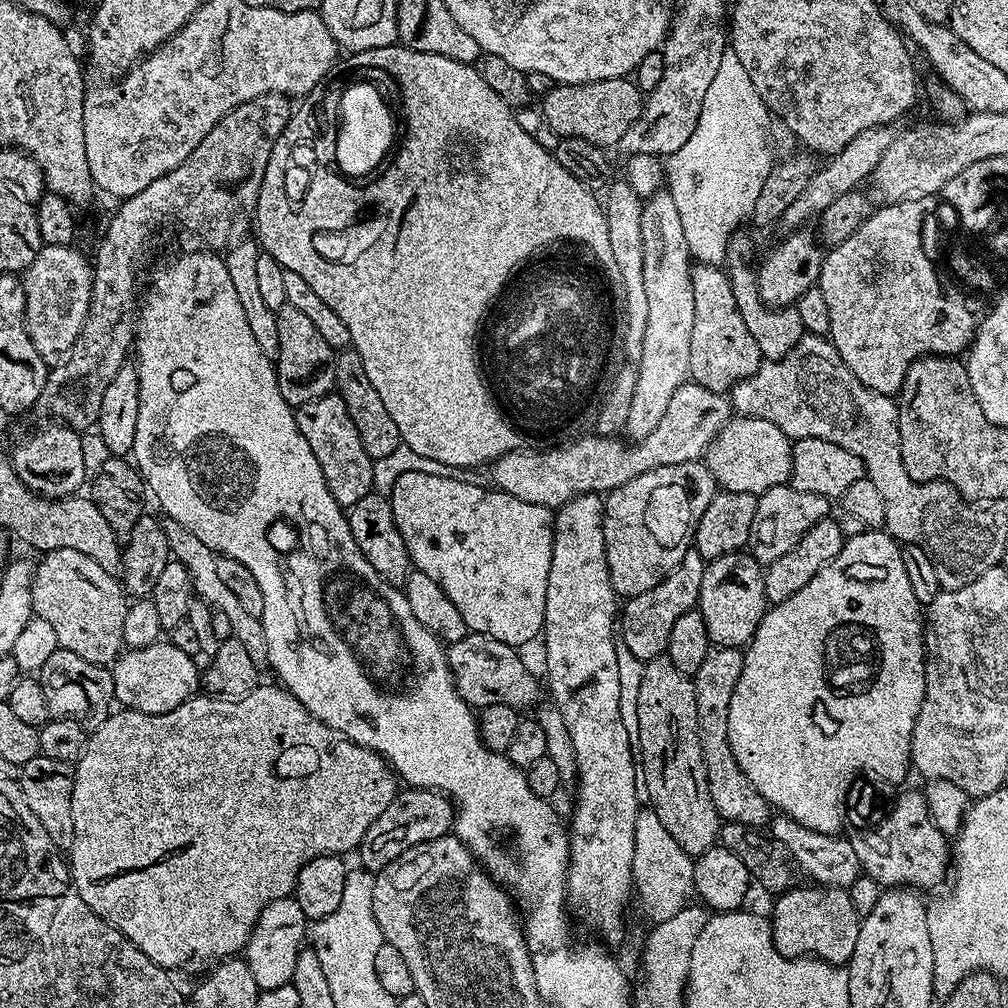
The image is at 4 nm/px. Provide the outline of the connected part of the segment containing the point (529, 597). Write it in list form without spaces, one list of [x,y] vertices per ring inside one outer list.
[[[404,472],[392,484],[392,492],[390,491],[390,499],[392,502],[392,513],[394,514],[394,522],[398,526],[398,530],[402,534],[402,538],[406,542],[406,550],[408,551],[408,559],[414,565],[415,571],[422,574],[430,574],[430,578],[434,578],[442,586],[442,590],[446,590],[446,594],[450,598],[450,602],[454,602],[454,606],[458,606],[458,614],[462,614],[462,622],[466,622],[469,632],[477,632],[478,634],[486,634],[490,638],[498,638],[498,642],[506,642],[511,648],[519,649],[520,644],[528,644],[532,639],[539,637],[544,631],[544,615],[546,614],[546,582],[550,574],[550,554],[552,553],[552,518],[553,513],[542,506],[534,506],[534,502],[522,502],[522,498],[514,498],[510,494],[493,490],[491,487],[479,488],[476,484],[467,484],[464,480],[455,480],[455,475],[444,474],[448,476],[439,476],[436,472]]]

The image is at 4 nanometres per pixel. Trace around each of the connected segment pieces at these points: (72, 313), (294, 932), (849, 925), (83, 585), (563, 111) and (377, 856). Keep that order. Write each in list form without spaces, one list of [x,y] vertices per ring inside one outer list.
[[[44,244],[37,252],[34,262],[24,269],[22,283],[26,294],[24,306],[24,325],[30,334],[30,342],[34,342],[34,350],[49,366],[61,364],[68,357],[68,352],[74,346],[74,338],[78,338],[78,330],[82,330],[82,322],[86,322],[86,314],[92,297],[93,265],[76,249],[76,246],[66,244]]]
[[[295,895],[283,896],[267,904],[242,949],[257,989],[277,988],[291,981],[294,962],[298,962],[298,954],[305,947],[309,932],[310,921],[302,914],[302,906],[298,906]]]
[[[797,886],[775,897],[776,905],[770,911],[774,946],[783,956],[815,958],[827,964],[847,965],[858,943],[861,917],[850,906],[850,898],[843,888]]]
[[[59,548],[39,559],[32,574],[33,613],[50,622],[60,647],[86,658],[86,662],[111,665],[125,647],[122,626],[130,600],[121,581],[78,550]]]
[[[619,76],[585,84],[556,84],[539,101],[538,109],[559,138],[582,138],[601,146],[619,145],[622,134],[634,126],[644,108],[645,97],[631,79]]]
[[[405,787],[397,791],[390,806],[386,806],[386,810],[382,810],[378,818],[374,818],[374,826],[366,830],[358,849],[359,863],[373,874],[381,872],[407,848],[447,836],[453,828],[454,805],[445,793],[437,792],[435,788]]]

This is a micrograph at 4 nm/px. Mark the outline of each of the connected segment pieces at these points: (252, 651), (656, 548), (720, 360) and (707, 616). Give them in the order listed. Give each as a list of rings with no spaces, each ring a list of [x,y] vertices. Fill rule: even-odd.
[[[169,519],[163,521],[163,526],[169,553],[186,566],[186,570],[192,579],[195,595],[211,605],[215,611],[226,614],[226,618],[230,618],[231,639],[242,642],[242,647],[246,649],[248,656],[253,660],[254,666],[258,670],[267,669],[269,662],[268,651],[266,650],[266,630],[262,626],[260,618],[248,613],[245,607],[238,602],[238,595],[234,594],[221,581],[221,576],[217,573],[217,563],[215,561],[217,553],[213,552],[210,546],[206,546],[206,542],[202,542],[199,538],[194,538],[194,534],[190,534],[190,530],[186,530],[186,526],[182,526],[178,522]]]
[[[700,460],[678,462],[674,466],[658,466],[638,474],[630,482],[618,486],[607,493],[604,500],[604,541],[606,542],[606,562],[612,586],[621,597],[631,598],[658,586],[674,566],[690,551],[694,540],[696,523],[702,518],[706,506],[716,497],[718,485],[710,474],[707,463]]]
[[[693,263],[692,290],[694,292],[694,330],[690,330],[688,374],[695,383],[709,388],[711,392],[724,394],[736,381],[745,380],[760,367],[762,357],[758,350],[758,342],[754,342],[754,334],[746,330],[746,322],[742,322],[742,314],[738,314],[738,306],[734,302],[734,290],[728,281],[728,273],[723,267],[715,264]]]
[[[747,551],[731,552],[722,558],[705,563],[698,611],[702,614],[702,622],[706,622],[709,645],[718,648],[743,649],[754,638],[764,613],[768,611],[769,607],[764,593],[764,568],[757,564],[756,559]]]

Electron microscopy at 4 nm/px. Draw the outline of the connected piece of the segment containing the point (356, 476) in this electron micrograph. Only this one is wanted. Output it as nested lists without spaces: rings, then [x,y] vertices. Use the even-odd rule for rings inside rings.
[[[329,394],[322,398],[314,398],[314,402],[306,402],[295,409],[298,430],[302,430],[302,438],[306,438],[310,450],[314,450],[314,458],[318,458],[318,466],[322,466],[322,474],[326,478],[326,486],[330,494],[347,510],[354,502],[362,502],[368,492],[373,491],[372,468],[374,462],[366,454],[366,446],[362,446],[362,438],[358,438],[358,429],[350,419],[350,410],[346,410],[346,402],[342,402],[339,394]]]

